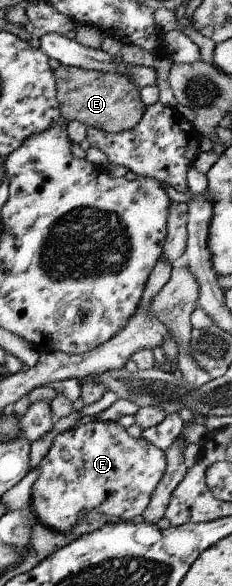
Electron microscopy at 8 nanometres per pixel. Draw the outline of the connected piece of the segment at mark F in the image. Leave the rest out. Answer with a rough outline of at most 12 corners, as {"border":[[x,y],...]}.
{"border":[[119,422],[56,434],[28,508],[67,535],[83,511],[130,521],[163,450]]}

